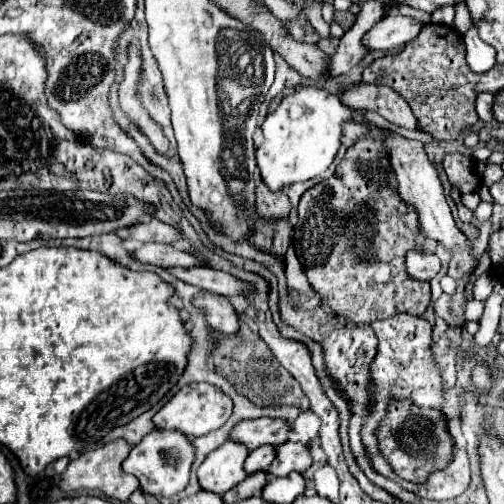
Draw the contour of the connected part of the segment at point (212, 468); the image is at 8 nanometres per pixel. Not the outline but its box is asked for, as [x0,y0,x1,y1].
[197,441,247,493]

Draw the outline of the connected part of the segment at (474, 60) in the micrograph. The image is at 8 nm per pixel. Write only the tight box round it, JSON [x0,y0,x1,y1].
[463,25,495,73]

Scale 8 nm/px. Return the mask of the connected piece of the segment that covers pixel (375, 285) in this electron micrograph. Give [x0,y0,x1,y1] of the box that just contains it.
[293,137,437,325]

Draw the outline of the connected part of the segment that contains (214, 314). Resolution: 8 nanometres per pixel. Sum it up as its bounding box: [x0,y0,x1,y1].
[193,293,239,335]

